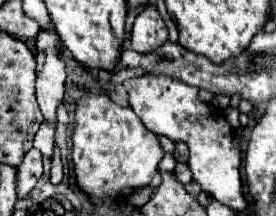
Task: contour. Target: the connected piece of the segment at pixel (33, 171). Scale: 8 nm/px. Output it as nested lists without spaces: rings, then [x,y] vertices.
[[[29,150],[29,154],[25,154],[23,164],[17,168],[17,198],[23,200],[27,198],[27,194],[35,188],[35,184],[39,182],[41,174],[43,174],[43,162],[41,162],[41,152],[39,150]]]

